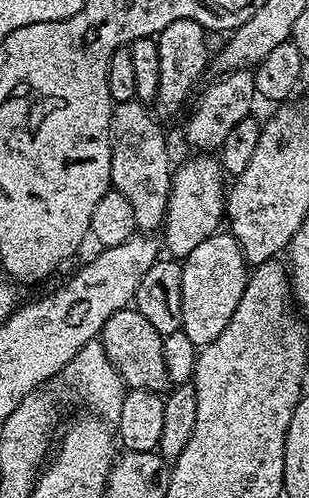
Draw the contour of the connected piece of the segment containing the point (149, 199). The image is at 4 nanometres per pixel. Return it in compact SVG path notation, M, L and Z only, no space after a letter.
M132 99L116 104L113 108L109 136L111 137L112 190L123 193L135 209L135 225L138 232L157 233L162 230L167 213L167 201L171 197L174 164L169 164L169 143L165 140L162 124L146 104Z

